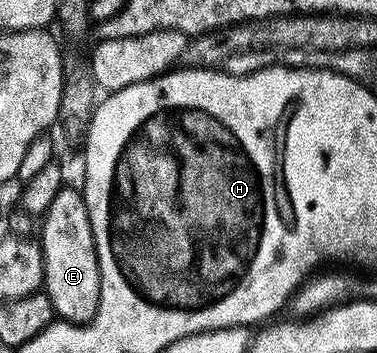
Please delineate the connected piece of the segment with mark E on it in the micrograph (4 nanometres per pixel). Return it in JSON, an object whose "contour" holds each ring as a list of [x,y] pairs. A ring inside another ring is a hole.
{"contour":[[[61,188],[50,208],[42,215],[44,227],[38,243],[44,254],[43,293],[52,301],[57,319],[83,324],[98,312],[100,303],[100,265],[96,255],[96,241],[90,224],[84,195],[79,189]]]}

